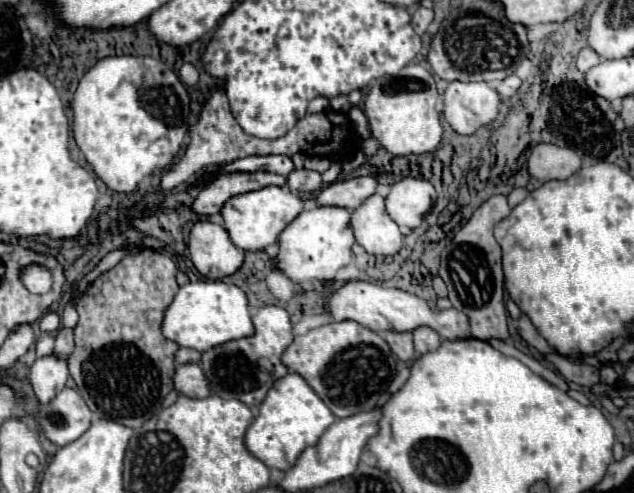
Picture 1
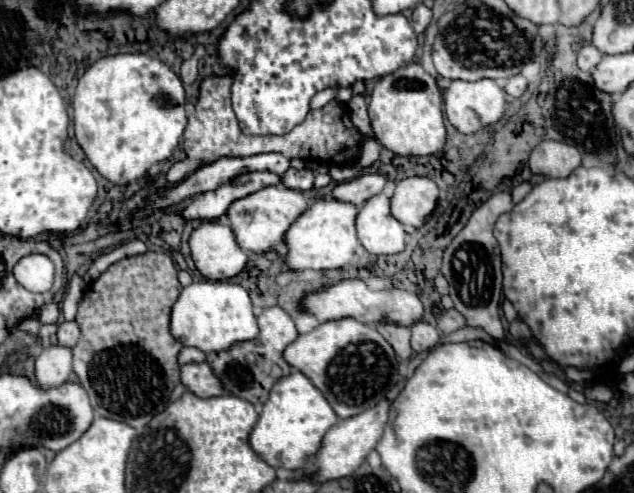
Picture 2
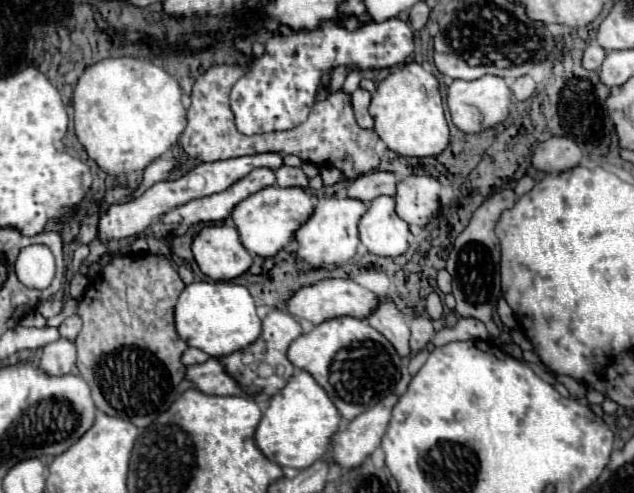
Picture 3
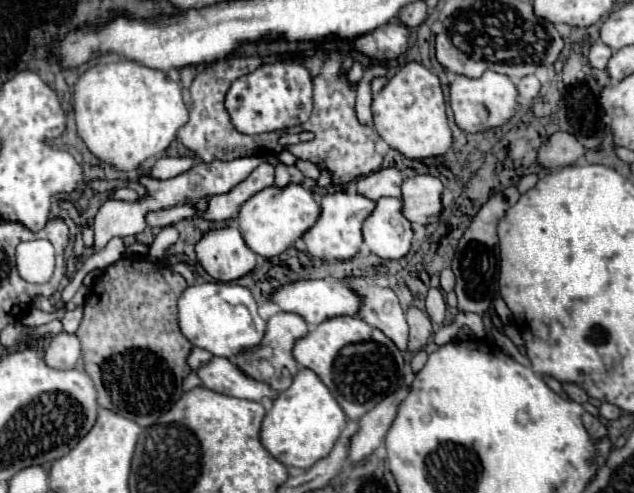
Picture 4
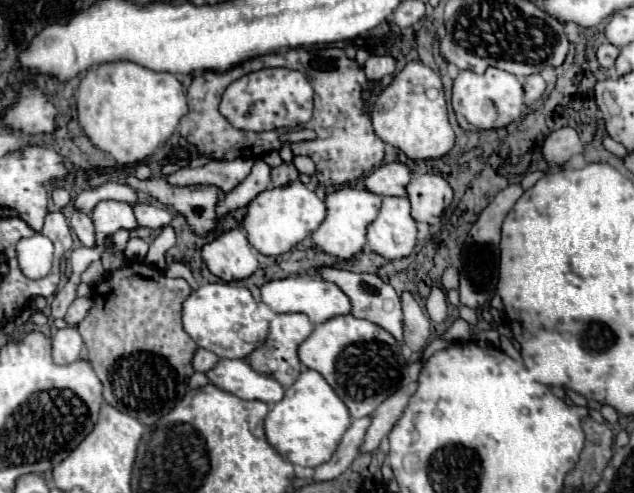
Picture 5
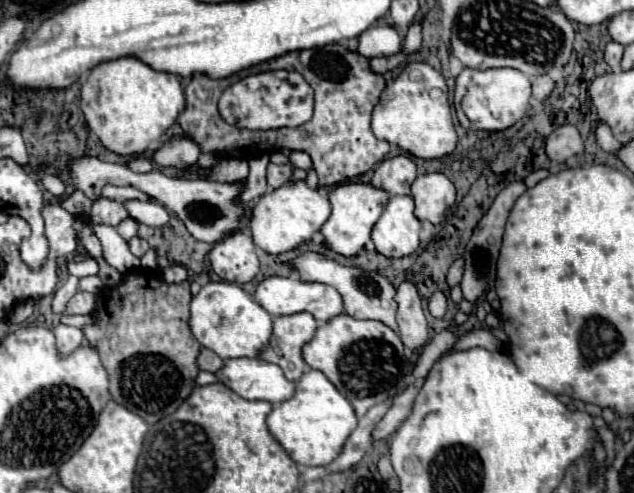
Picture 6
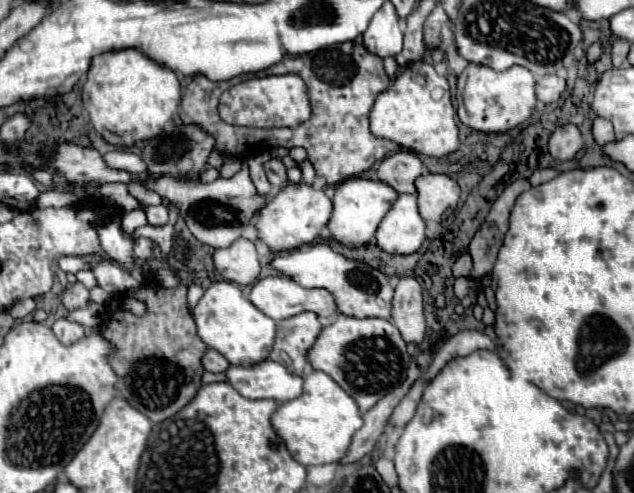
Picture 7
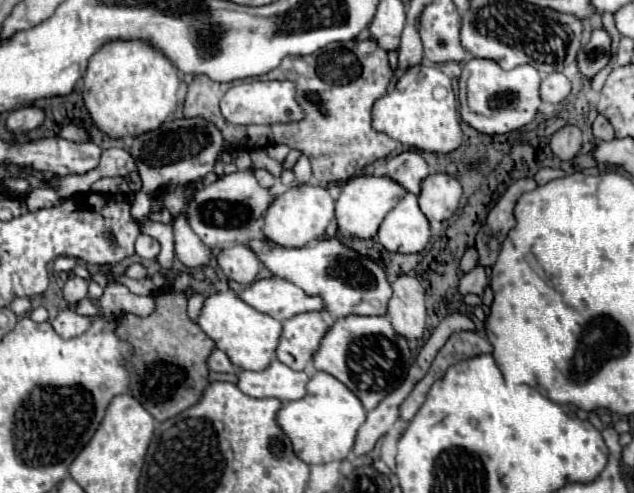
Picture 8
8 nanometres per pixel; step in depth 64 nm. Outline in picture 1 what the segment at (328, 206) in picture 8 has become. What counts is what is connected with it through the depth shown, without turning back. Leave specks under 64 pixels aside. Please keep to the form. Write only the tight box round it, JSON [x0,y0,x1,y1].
[222,186,304,252]

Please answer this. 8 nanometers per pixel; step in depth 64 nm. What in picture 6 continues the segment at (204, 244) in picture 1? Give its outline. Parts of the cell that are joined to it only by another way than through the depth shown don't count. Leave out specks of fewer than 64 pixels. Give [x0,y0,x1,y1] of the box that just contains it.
[210,232,258,284]

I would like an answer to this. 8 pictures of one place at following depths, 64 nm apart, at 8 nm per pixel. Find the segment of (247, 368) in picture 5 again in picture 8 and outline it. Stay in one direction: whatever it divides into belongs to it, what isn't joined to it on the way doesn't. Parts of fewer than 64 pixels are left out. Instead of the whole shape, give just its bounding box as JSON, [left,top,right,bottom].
[238,360,310,404]

